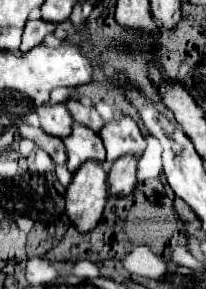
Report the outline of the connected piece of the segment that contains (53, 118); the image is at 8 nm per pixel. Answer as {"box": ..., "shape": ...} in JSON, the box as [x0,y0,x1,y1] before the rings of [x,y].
{"box":[36,104,74,138],"shape":[[[42,104],[42,106],[36,106],[36,114],[40,118],[40,126],[52,136],[64,138],[64,136],[68,136],[68,130],[72,130],[74,120],[68,114],[64,104],[54,104],[54,106]]]}

